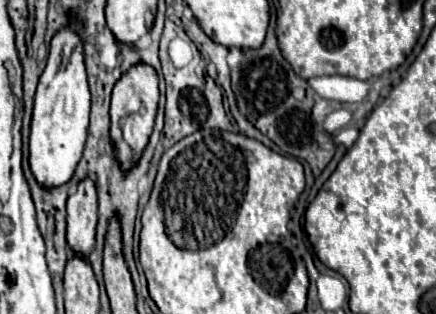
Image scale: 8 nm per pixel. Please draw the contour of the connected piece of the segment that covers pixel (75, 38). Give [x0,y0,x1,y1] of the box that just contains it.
[30,20,90,186]

